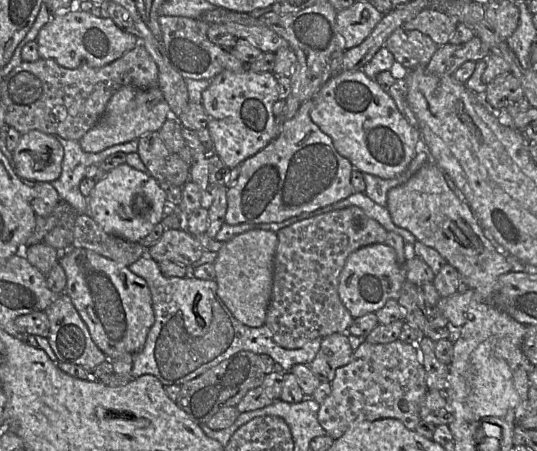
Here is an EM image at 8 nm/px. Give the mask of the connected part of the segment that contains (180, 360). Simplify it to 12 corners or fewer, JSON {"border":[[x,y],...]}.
{"border":[[148,255],[128,268],[155,314],[133,378],[182,385],[240,351],[280,370],[309,365],[266,325],[242,324],[215,280],[166,277]]}

